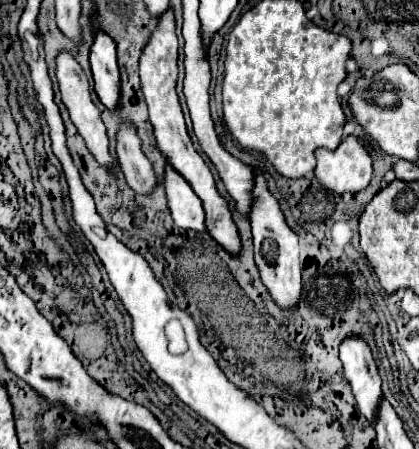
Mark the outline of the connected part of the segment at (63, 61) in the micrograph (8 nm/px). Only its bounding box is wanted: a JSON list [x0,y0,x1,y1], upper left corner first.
[56,51,112,165]

